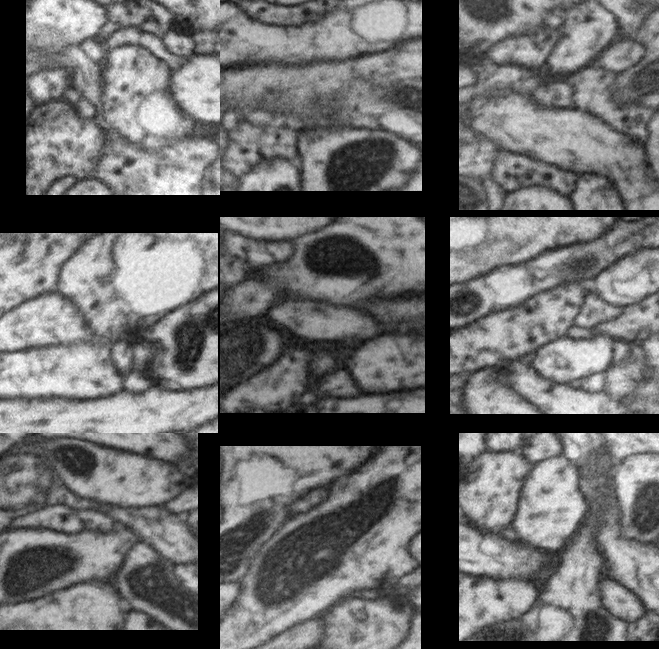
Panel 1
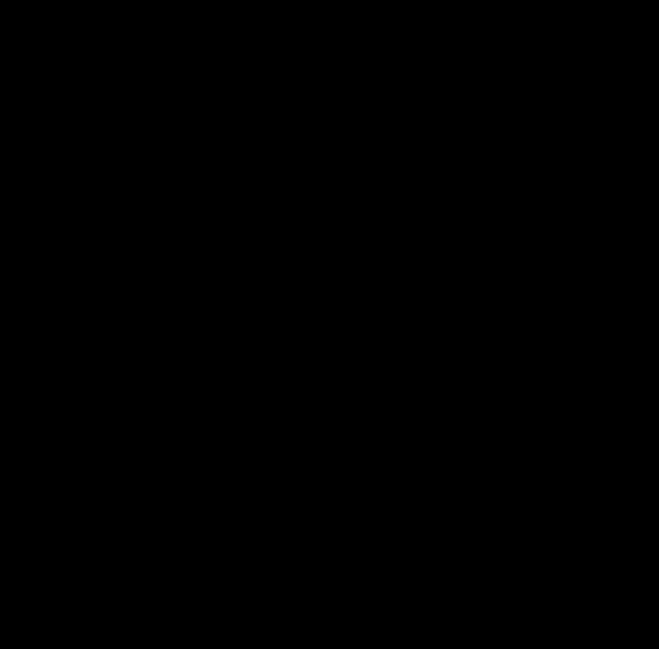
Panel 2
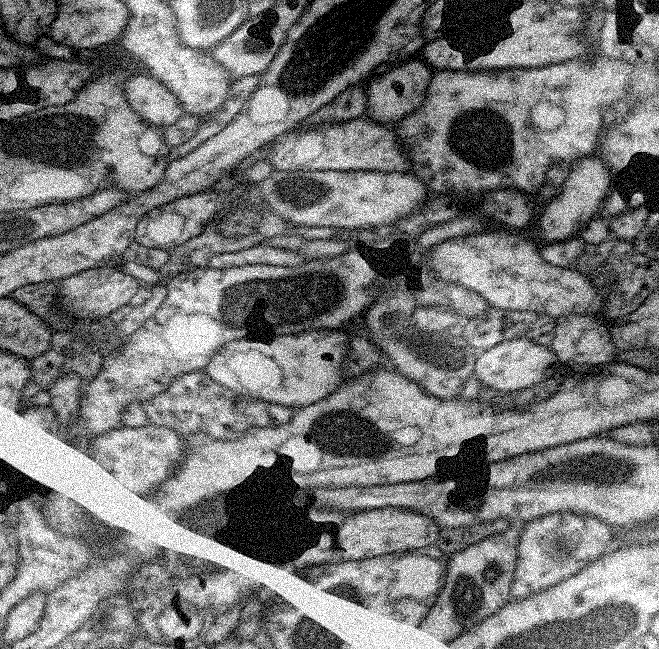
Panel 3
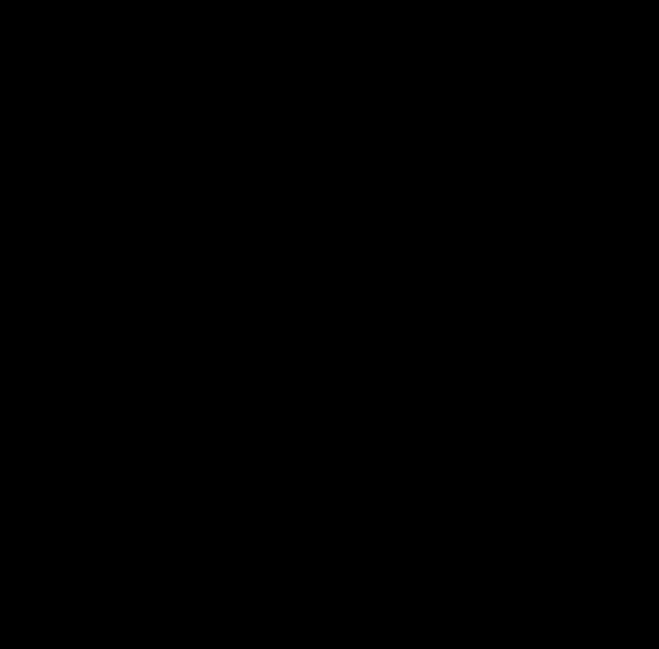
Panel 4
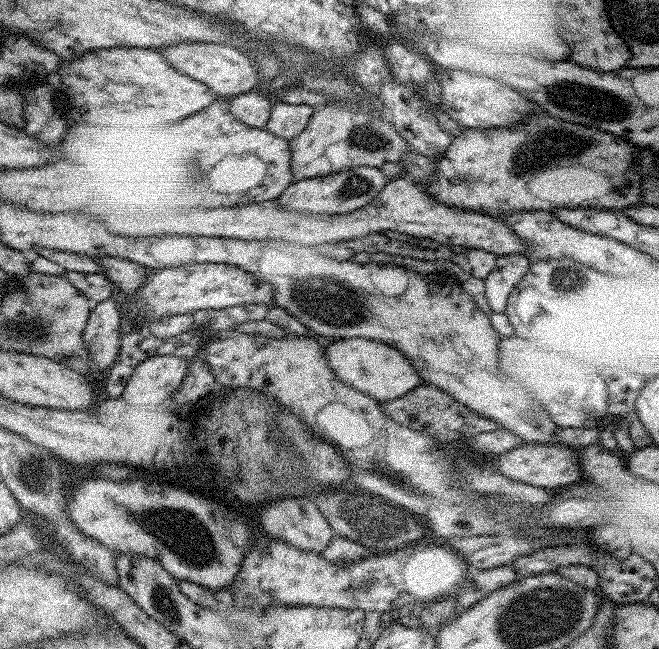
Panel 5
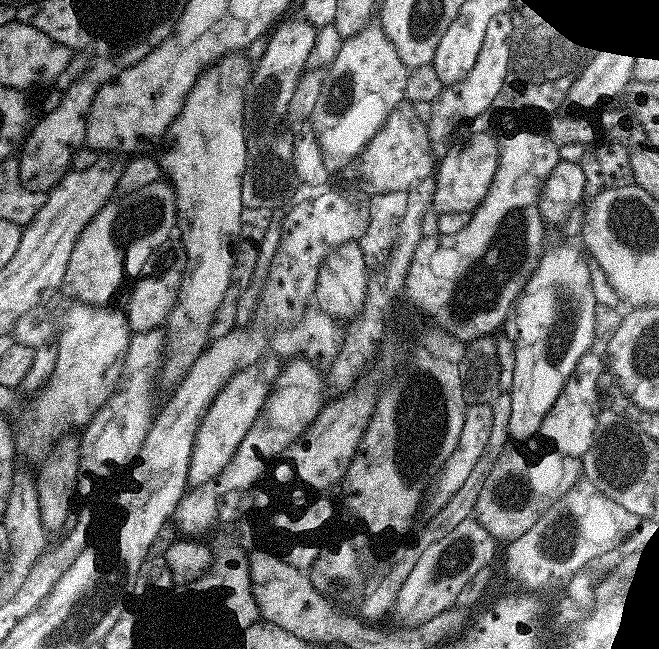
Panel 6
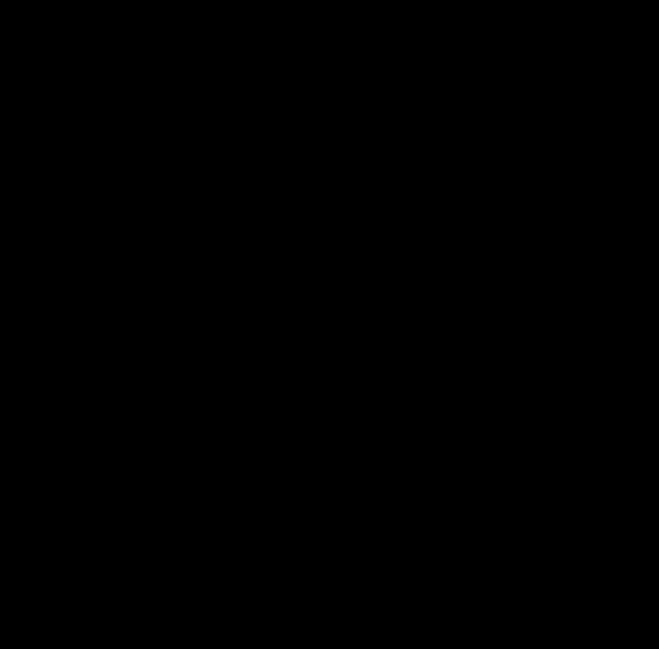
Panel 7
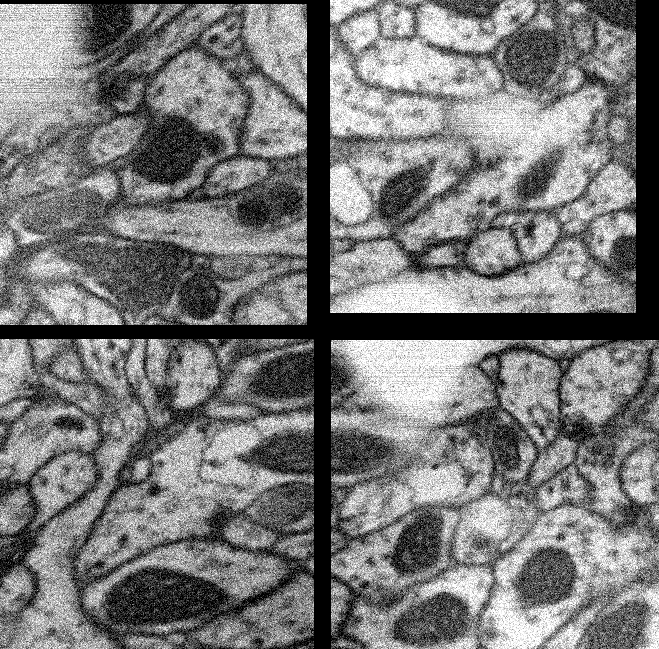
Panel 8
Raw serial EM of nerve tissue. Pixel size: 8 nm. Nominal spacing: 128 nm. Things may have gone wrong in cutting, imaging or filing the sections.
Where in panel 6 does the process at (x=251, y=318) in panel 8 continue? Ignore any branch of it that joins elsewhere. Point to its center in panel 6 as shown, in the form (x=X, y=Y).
(x=221, y=434)

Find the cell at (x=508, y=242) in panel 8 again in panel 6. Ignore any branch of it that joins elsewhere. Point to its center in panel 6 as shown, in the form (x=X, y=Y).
(x=188, y=558)

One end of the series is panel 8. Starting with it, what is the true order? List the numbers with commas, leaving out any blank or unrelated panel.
8, 6, 5, 3, 1

